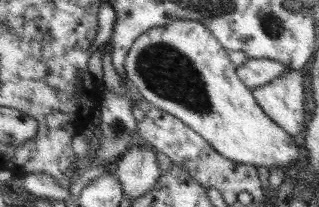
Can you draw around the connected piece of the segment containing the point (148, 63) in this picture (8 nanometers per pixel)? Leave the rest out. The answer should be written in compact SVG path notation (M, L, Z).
M178 20L167 22L163 26L153 27L145 33L139 35L130 46L127 54L124 58L124 71L126 79L133 90L141 94L141 98L146 100L151 107L158 108L167 114L178 118L185 126L188 126L194 133L197 133L213 150L217 151L217 154L227 158L232 162L240 164L247 164L247 166L253 166L253 168L263 167L265 169L282 169L283 172L287 169L287 166L292 162L295 162L299 158L299 147L294 143L292 136L287 134L279 125L276 125L255 102L251 89L247 88L234 73L234 64L228 59L226 50L216 41L216 38L209 33L209 30L205 29L199 22L189 20Z

